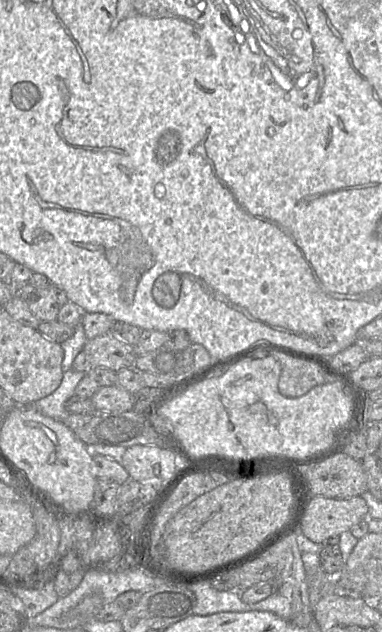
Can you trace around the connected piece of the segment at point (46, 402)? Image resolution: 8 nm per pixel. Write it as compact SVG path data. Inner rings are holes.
M69 369L63 372L62 381L59 387L50 395L37 400L34 406L40 413L55 420L62 421L70 413L66 410L67 400L75 394L75 388L86 372Z

